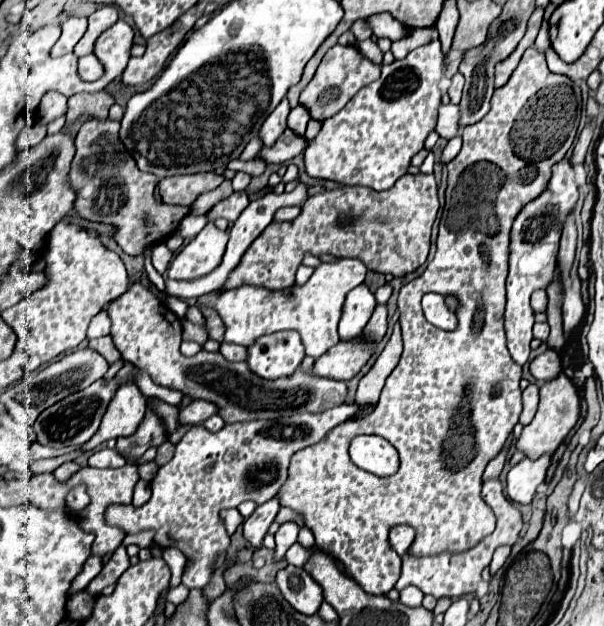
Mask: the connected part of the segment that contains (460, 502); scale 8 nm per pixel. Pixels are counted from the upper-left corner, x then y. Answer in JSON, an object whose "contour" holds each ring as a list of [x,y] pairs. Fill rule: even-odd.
{"contour":[[[529,48],[525,50],[523,58],[521,58],[521,64],[515,68],[515,72],[511,74],[509,82],[495,90],[493,98],[491,98],[491,110],[489,114],[465,128],[463,132],[463,148],[461,152],[457,154],[457,158],[447,166],[449,170],[449,178],[447,178],[447,192],[445,192],[445,208],[443,208],[443,216],[441,216],[441,224],[439,224],[439,236],[437,236],[437,252],[435,252],[435,258],[427,264],[425,272],[411,280],[409,284],[405,284],[399,292],[399,312],[401,312],[401,330],[403,330],[403,356],[399,360],[399,364],[395,366],[395,370],[389,374],[383,390],[381,390],[381,398],[375,406],[375,410],[365,416],[365,418],[359,418],[359,420],[353,420],[353,422],[345,422],[345,424],[339,424],[337,428],[333,428],[333,432],[321,442],[321,444],[315,444],[313,448],[305,448],[301,452],[297,452],[291,460],[291,466],[289,466],[289,478],[287,478],[287,484],[279,490],[279,502],[281,506],[287,506],[287,508],[293,508],[295,512],[299,512],[303,518],[305,518],[305,526],[313,532],[315,536],[315,544],[321,552],[333,556],[335,560],[339,560],[345,568],[345,572],[367,592],[367,594],[373,594],[373,596],[381,596],[381,594],[387,594],[389,590],[395,588],[397,580],[399,580],[399,574],[401,574],[401,560],[397,558],[397,552],[389,546],[389,530],[397,524],[411,524],[415,530],[417,530],[417,538],[411,546],[411,552],[421,556],[421,554],[441,554],[441,552],[461,552],[461,550],[469,550],[473,548],[479,540],[483,540],[485,536],[491,534],[491,530],[495,530],[495,514],[489,506],[483,504],[481,500],[481,476],[483,476],[483,470],[485,466],[489,464],[491,458],[497,456],[497,452],[503,448],[507,436],[511,434],[511,430],[515,428],[515,424],[523,424],[527,426],[535,412],[537,412],[537,402],[539,402],[539,388],[537,384],[529,384],[525,390],[523,390],[523,412],[521,412],[521,390],[519,390],[519,380],[521,380],[521,366],[515,364],[509,356],[509,350],[507,350],[507,340],[503,323],[503,312],[505,312],[505,278],[507,278],[507,258],[509,258],[509,232],[511,232],[511,226],[513,226],[513,220],[515,216],[523,210],[525,204],[529,204],[531,200],[535,200],[537,196],[541,196],[541,192],[547,190],[547,184],[551,180],[551,168],[565,158],[567,150],[571,148],[573,140],[575,140],[575,134],[577,134],[577,126],[579,126],[579,116],[581,116],[581,90],[573,86],[573,82],[567,78],[567,76],[557,76],[557,74],[551,74],[547,64],[545,64],[545,56],[543,52],[535,50],[535,48]],[[529,168],[529,174],[527,178],[523,180],[521,172]],[[481,246],[489,248],[491,254],[489,254],[489,264],[485,264],[485,258],[481,254]],[[427,292],[439,292],[445,298],[447,306],[451,310],[455,310],[455,316],[457,316],[457,328],[451,330],[451,332],[445,332],[441,328],[433,328],[425,318],[423,318],[423,310],[421,310],[421,298],[427,294]],[[477,308],[483,308],[483,324],[481,328],[477,330],[475,328],[475,314],[477,314]],[[359,434],[377,434],[381,438],[385,438],[387,442],[391,442],[395,446],[395,450],[399,452],[399,470],[393,474],[393,476],[385,476],[385,478],[379,478],[375,474],[369,474],[361,468],[357,468],[351,458],[349,458],[349,442],[351,438],[359,436]]]}

